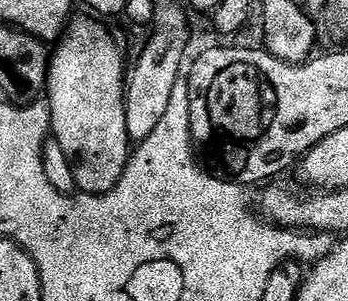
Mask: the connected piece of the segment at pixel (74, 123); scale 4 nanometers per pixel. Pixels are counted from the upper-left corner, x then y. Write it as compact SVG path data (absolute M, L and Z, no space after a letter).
M72 17L65 33L58 39L51 54L51 64L47 67L45 101L51 110L49 129L55 133L52 134L54 142L61 144L65 156L69 156L76 187L84 194L107 194L123 179L127 160L133 153L133 143L125 128L123 99L129 62L127 66L118 40L99 23L102 21L98 17L90 17Z

